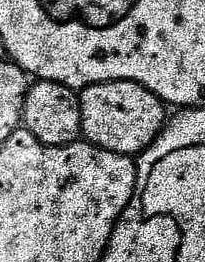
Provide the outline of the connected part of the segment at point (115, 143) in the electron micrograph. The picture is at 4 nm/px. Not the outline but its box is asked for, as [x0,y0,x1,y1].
[80,80,168,158]

